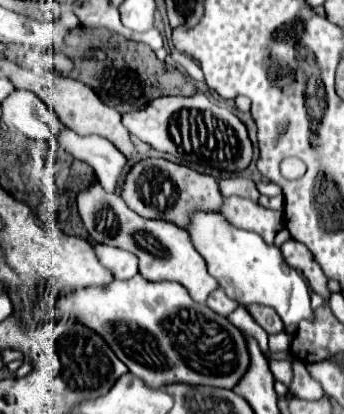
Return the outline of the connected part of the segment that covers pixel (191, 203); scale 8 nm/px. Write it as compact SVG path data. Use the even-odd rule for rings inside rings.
M155 158L155 162L137 162L137 166L131 166L119 190L125 204L139 216L169 220L181 228L187 226L189 212L215 212L221 208L221 194L213 176L163 158Z

